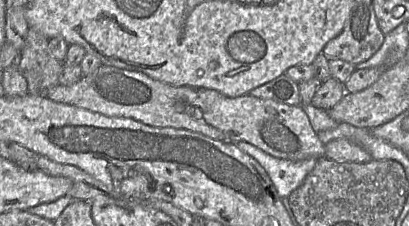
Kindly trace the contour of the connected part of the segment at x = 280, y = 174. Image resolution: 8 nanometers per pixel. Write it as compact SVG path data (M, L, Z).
M234 142L240 151L255 159L266 171L281 198L297 189L313 170L317 159L290 161L273 157L256 146L246 142Z

